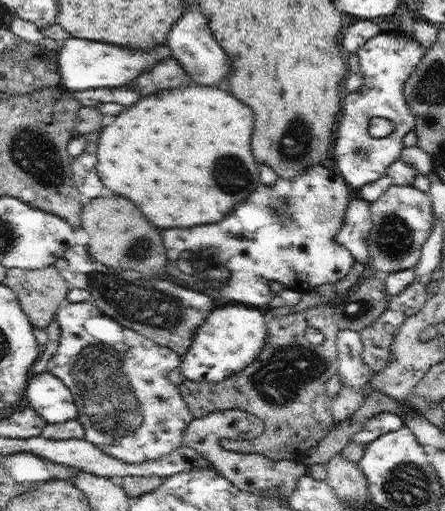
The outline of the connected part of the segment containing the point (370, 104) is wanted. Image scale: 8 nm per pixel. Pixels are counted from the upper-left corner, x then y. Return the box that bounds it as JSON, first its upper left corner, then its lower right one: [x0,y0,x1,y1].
[330,31,426,190]

